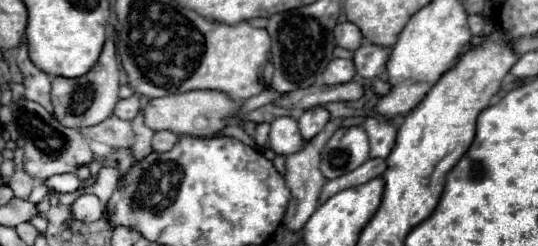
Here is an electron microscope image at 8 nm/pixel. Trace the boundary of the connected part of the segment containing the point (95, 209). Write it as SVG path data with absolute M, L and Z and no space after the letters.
M82 194L72 204L72 218L82 222L96 222L106 214L106 204L100 202L94 194Z

